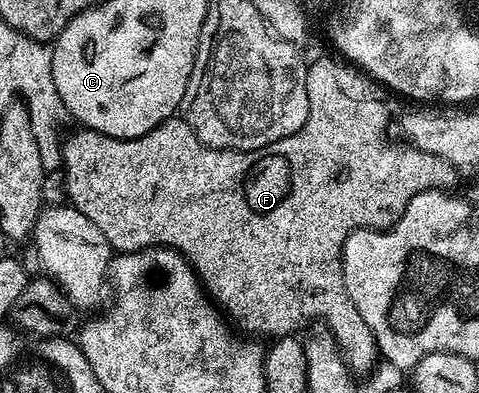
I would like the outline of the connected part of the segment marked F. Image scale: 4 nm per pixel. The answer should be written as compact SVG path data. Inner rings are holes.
M315 61L306 66L307 70L307 94L309 95L309 115L305 119L305 127L285 139L277 139L277 143L269 143L260 149L244 151L241 149L214 149L197 139L197 135L191 130L186 120L172 119L162 121L157 128L140 137L125 139L110 137L104 133L98 133L92 129L76 128L76 133L71 138L64 140L61 145L61 174L67 184L66 200L74 209L81 211L85 219L89 219L105 235L105 239L111 245L112 250L119 253L135 253L139 249L162 247L174 249L191 264L195 270L195 276L199 278L204 290L217 302L220 310L232 313L239 320L239 325L244 329L244 334L259 337L271 337L278 339L296 332L295 325L307 325L310 321L320 321L335 347L339 351L343 362L347 364L352 374L367 375L375 369L380 360L379 348L373 339L373 333L369 331L369 325L353 307L353 299L349 299L349 291L345 287L343 278L343 244L347 236L358 229L374 229L382 231L390 229L399 221L399 217L405 211L407 204L413 199L413 195L421 195L430 189L442 189L451 191L456 188L459 181L460 170L450 165L445 159L437 155L429 155L425 151L416 149L410 143L394 145L387 138L387 124L391 121L391 113L383 101L358 101L347 93L339 90L339 81L333 74L327 73L327 65L323 61Z

